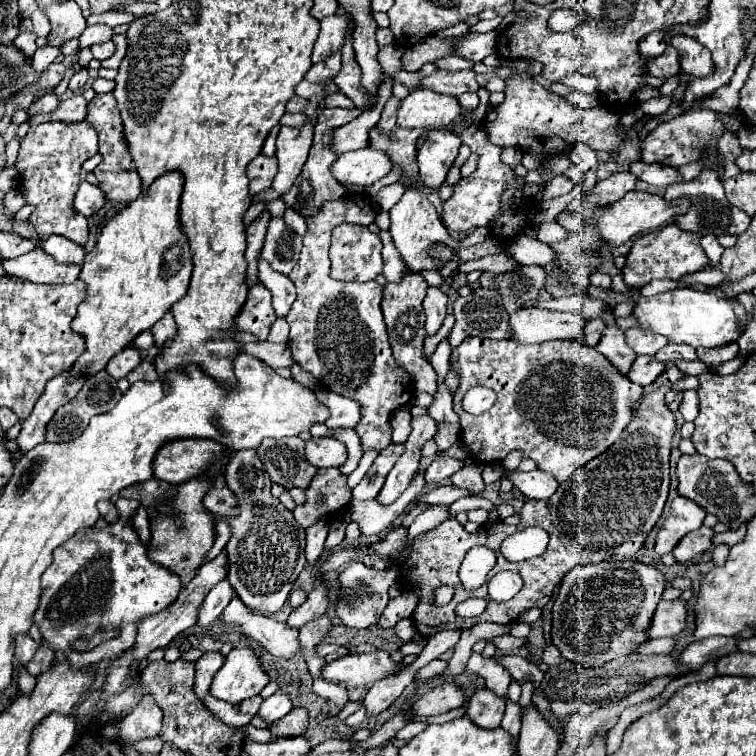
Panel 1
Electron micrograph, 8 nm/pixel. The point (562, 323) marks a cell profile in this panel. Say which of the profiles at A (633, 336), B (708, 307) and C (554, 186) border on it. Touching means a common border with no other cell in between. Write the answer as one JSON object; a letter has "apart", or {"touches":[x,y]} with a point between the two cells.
{"A":"apart","B":"apart","C":"apart"}

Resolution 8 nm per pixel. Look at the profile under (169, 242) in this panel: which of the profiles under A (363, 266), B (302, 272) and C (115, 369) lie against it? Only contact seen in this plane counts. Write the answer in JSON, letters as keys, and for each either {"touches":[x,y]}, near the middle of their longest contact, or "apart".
{"A":"apart","B":"apart","C":{"touches":[116,354]}}

